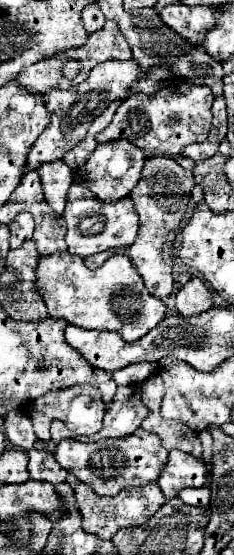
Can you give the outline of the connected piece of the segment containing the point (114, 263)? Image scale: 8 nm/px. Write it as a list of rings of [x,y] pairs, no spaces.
[[[69,251],[39,257],[35,269],[35,289],[43,295],[49,317],[65,319],[83,329],[117,331],[127,343],[141,339],[163,317],[165,303],[147,293],[143,279],[125,255],[113,255],[99,269],[85,267],[83,259]]]

